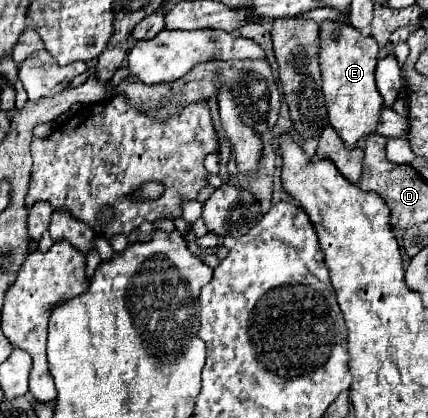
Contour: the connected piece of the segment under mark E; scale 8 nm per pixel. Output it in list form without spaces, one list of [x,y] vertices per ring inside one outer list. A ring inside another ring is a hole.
[[[323,20],[319,26],[319,66],[323,78],[323,96],[329,114],[329,124],[343,138],[347,148],[353,148],[361,138],[375,132],[379,110],[383,106],[375,84],[375,64],[379,46],[373,38],[363,36],[351,24]],[[337,32],[339,36],[333,36]]]

